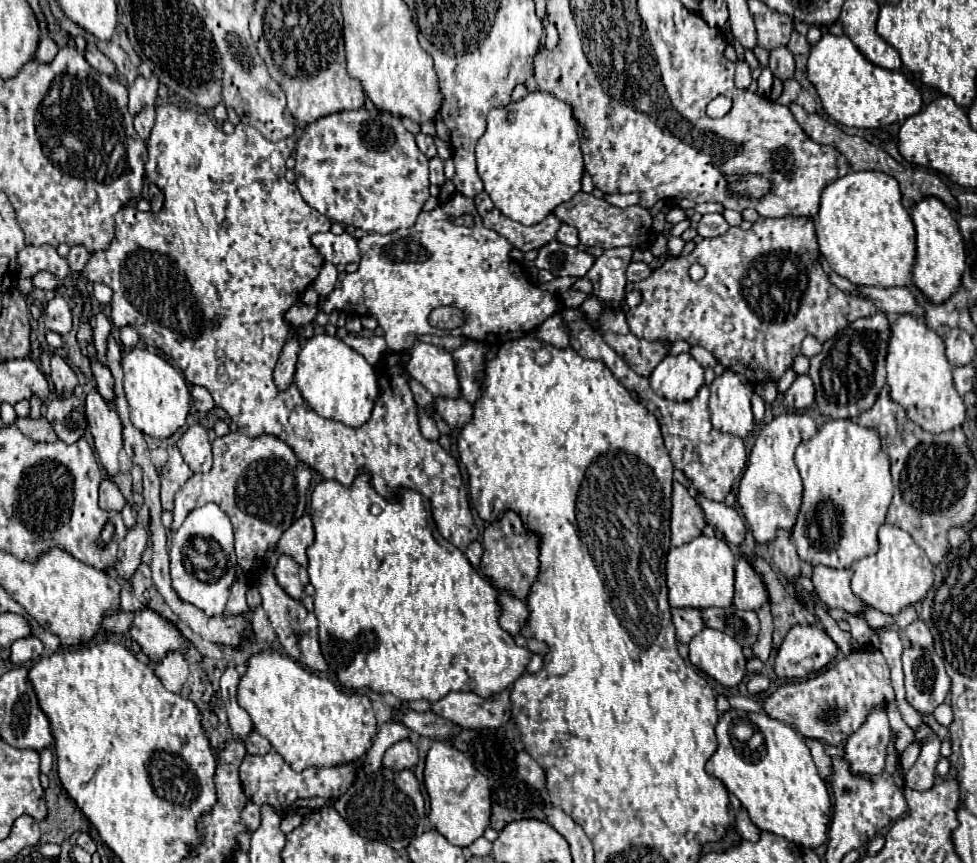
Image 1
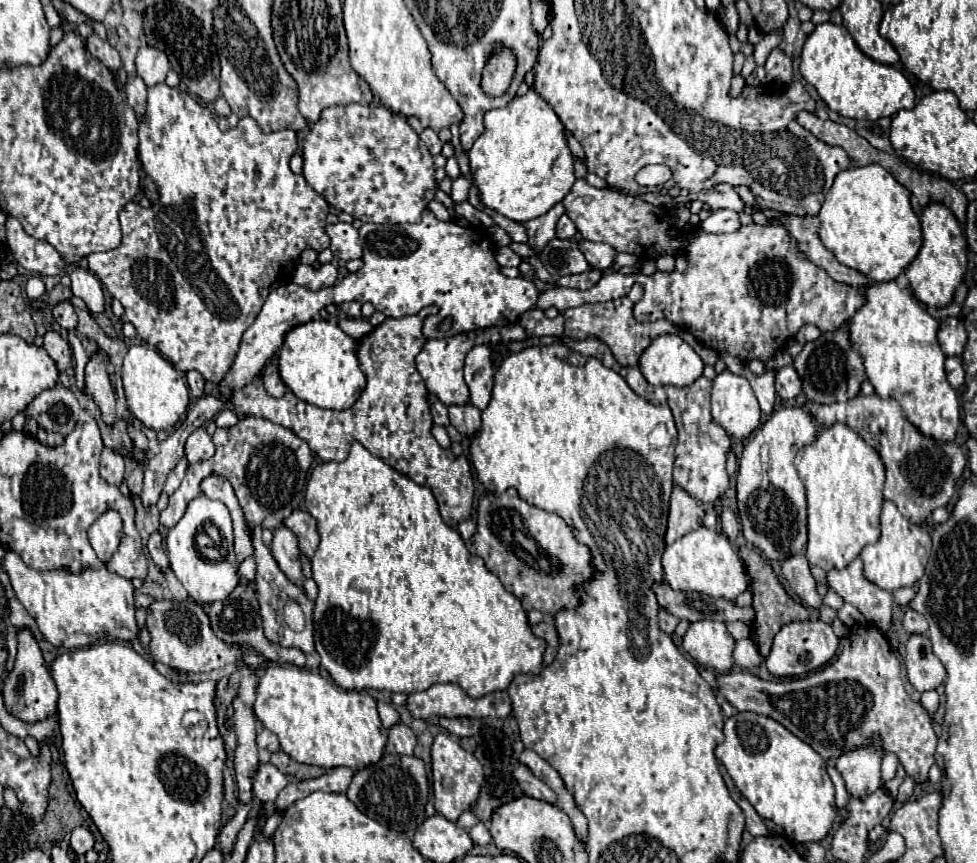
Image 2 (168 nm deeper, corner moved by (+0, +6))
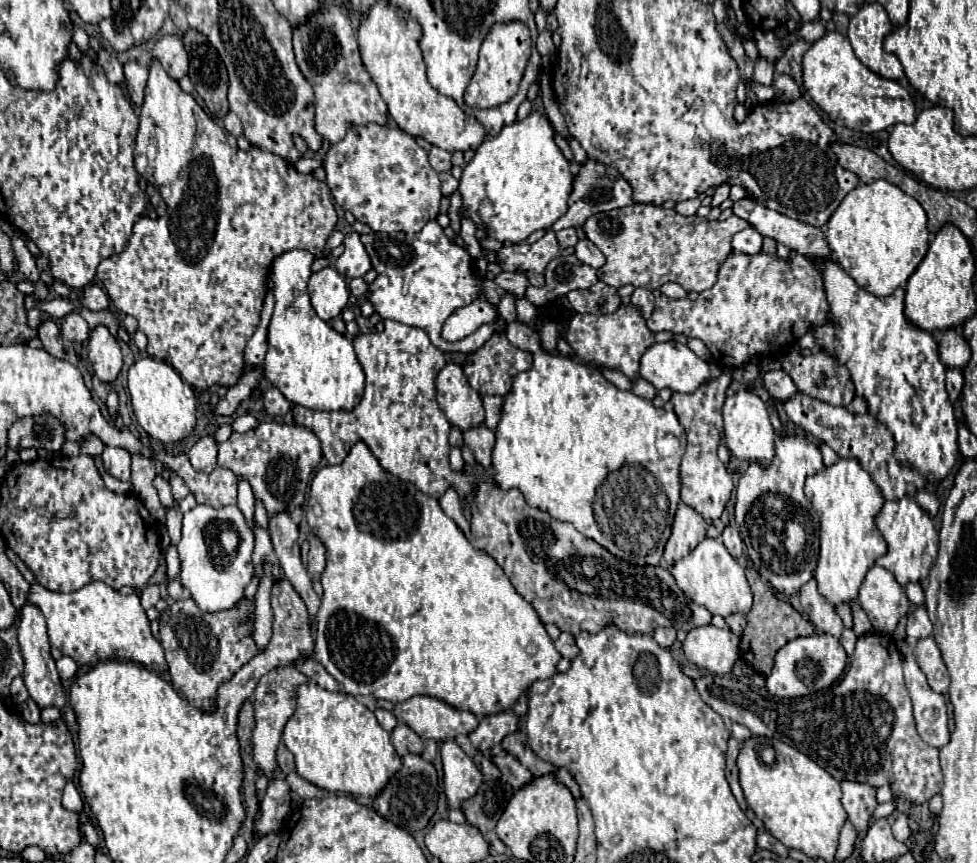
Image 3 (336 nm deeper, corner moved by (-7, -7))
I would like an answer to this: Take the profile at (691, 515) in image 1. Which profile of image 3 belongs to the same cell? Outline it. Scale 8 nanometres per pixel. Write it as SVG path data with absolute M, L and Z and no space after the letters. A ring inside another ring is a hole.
M681 502L677 508L677 514L675 514L671 538L665 546L665 554L663 554L665 562L673 564L677 560L681 560L705 538L707 538L705 518L701 514L697 514L691 506Z

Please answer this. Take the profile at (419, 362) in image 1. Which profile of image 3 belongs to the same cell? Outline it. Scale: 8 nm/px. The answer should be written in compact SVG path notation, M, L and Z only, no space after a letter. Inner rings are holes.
M447 362L435 378L435 390L437 404L453 426L467 430L469 426L483 424L485 410L481 406L481 394L471 390L461 364Z

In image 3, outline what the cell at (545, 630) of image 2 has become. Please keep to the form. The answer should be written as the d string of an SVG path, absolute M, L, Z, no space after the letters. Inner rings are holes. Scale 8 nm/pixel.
M561 632L561 636L555 640L555 648L559 650L559 654L567 660L573 660L577 656L577 646L575 646L575 638L567 632Z

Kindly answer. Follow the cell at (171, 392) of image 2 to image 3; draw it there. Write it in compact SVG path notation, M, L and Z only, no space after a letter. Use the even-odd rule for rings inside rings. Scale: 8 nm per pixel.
M141 358L129 368L129 394L139 426L155 440L163 444L179 442L195 428L195 392L183 384L179 374L165 362L153 358Z

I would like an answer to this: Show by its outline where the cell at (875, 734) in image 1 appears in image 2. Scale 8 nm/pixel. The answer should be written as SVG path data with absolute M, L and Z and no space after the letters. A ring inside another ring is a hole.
M864 745L836 759L836 771L846 783L846 791L852 797L868 797L874 789L880 789L880 761L882 753L878 745Z

